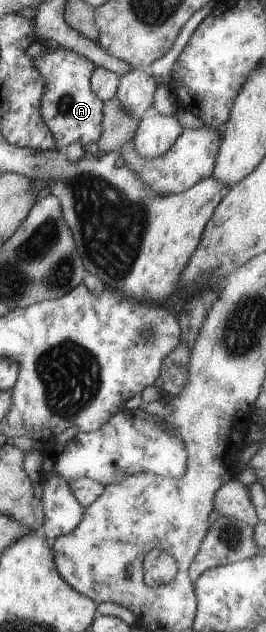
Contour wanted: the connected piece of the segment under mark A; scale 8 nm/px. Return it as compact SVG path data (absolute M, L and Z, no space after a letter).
M54 48L33 59L34 67L44 80L44 91L40 100L41 116L49 127L58 149L65 149L70 143L80 141L84 147L88 143L97 143L102 131L103 102L91 88L91 77L95 68L87 57L66 48Z

